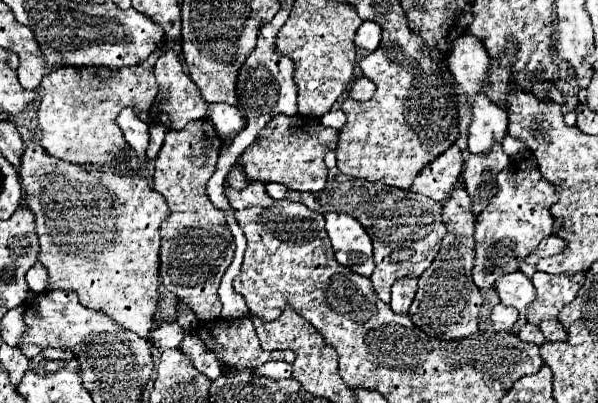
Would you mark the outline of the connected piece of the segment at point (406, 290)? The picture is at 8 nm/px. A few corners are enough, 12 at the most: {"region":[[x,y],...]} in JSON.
{"region":[[403,276],[393,284],[391,310],[407,312],[417,292],[417,278]]}

